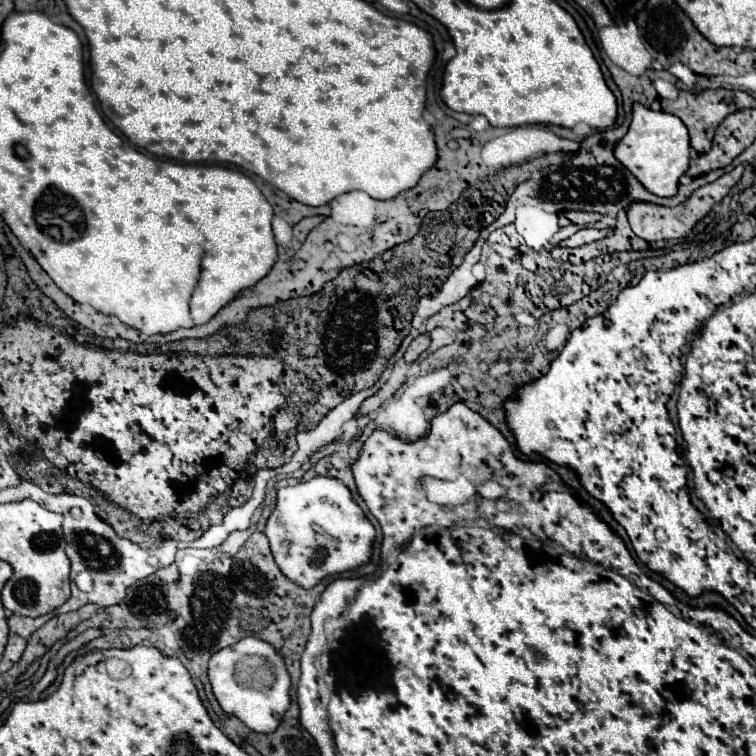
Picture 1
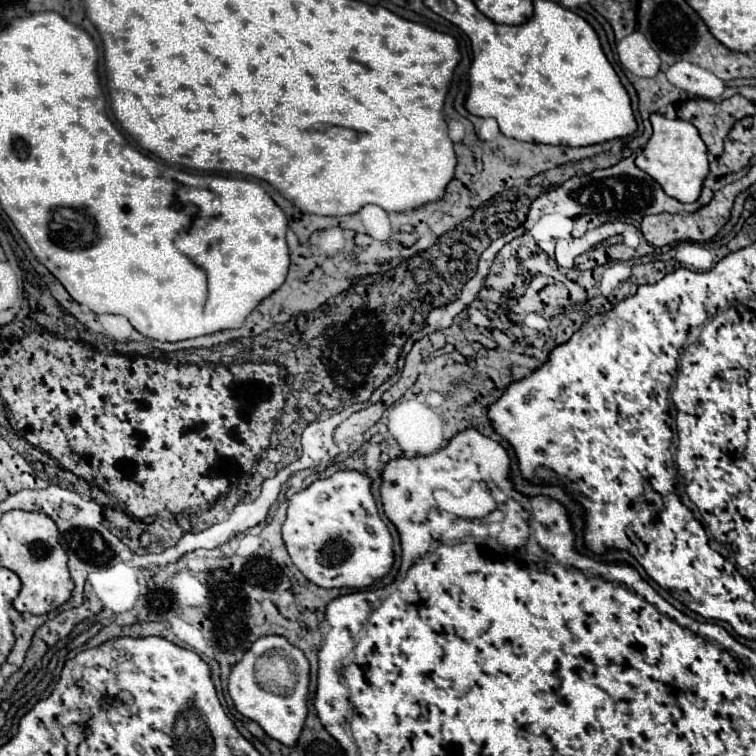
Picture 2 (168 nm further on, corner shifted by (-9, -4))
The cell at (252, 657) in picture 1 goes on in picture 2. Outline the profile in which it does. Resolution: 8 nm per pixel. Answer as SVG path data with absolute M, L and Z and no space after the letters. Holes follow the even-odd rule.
M267 636L253 642L243 658L231 668L229 696L235 708L249 720L257 722L267 736L281 744L295 744L307 716L309 662L305 654L291 646L283 636Z

